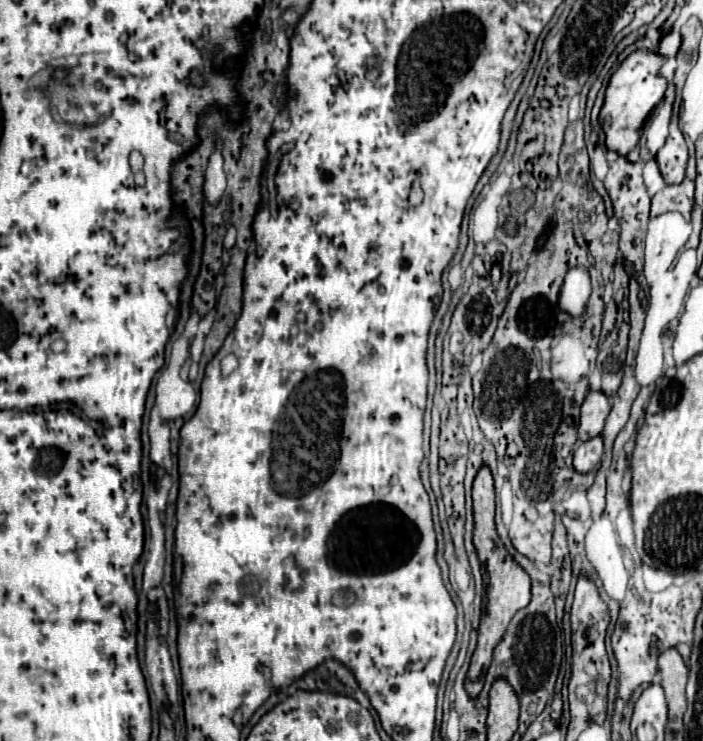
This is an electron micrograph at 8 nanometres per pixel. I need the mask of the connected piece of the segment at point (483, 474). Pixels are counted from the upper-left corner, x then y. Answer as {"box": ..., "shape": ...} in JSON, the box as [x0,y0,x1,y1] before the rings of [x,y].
{"box":[466,464,532,696],"shape":[[[484,464],[476,478],[474,478],[474,488],[472,488],[472,500],[474,500],[474,546],[478,550],[478,558],[488,574],[486,580],[486,600],[484,600],[484,612],[482,612],[482,620],[480,620],[480,628],[478,628],[478,646],[474,650],[472,662],[470,662],[470,670],[466,676],[466,690],[470,696],[478,696],[482,686],[484,686],[484,676],[486,670],[492,662],[492,654],[494,648],[498,646],[498,642],[502,640],[512,616],[528,606],[532,594],[530,594],[530,576],[526,574],[526,570],[508,554],[508,550],[504,548],[498,532],[496,532],[496,524],[494,524],[494,480],[492,480],[492,472],[490,468]]]}

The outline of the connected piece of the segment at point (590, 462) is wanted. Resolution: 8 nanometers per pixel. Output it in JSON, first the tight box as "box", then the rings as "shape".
{"box":[574,434,602,472],"shape":[[[602,434],[586,440],[586,442],[578,442],[576,450],[574,450],[574,468],[578,472],[588,472],[592,468],[598,466],[600,458],[602,458]]]}

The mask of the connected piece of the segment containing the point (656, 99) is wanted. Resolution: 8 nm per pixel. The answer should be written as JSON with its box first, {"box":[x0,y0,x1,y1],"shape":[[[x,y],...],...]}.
{"box":[600,50,668,156],"shape":[[[636,50],[612,74],[610,84],[606,88],[606,100],[600,112],[600,124],[606,132],[608,150],[626,156],[638,144],[648,114],[662,102],[664,92],[668,88],[668,82],[660,76],[660,68],[664,62],[666,58],[660,52]]]}

